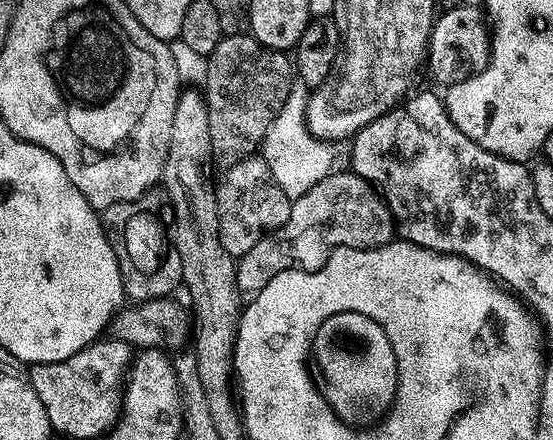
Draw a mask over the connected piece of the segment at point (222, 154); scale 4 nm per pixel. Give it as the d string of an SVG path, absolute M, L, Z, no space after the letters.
M249 33L225 35L220 44L216 44L216 48L206 58L204 97L208 108L208 136L212 136L214 157L223 167L253 155L261 147L268 128L272 128L280 108L284 108L290 90L295 85L296 71L289 53L269 50Z

